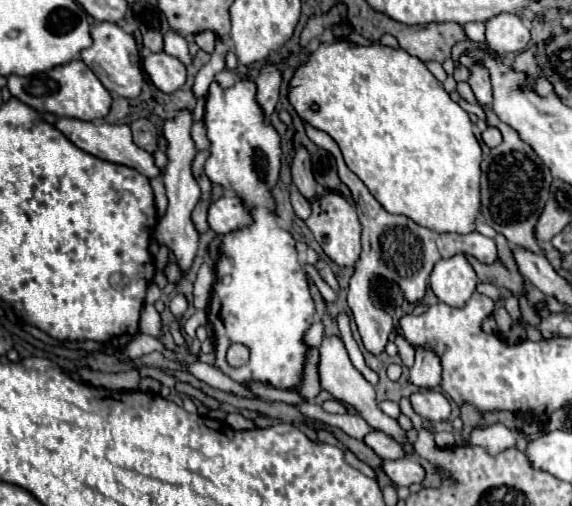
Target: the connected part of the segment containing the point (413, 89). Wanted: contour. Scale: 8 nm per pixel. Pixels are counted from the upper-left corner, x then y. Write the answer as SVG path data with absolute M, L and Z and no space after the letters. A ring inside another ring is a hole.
M333 41L333 43L321 43L319 49L315 53L311 53L311 57L307 59L307 63L303 63L293 81L291 81L291 93L289 93L291 103L295 105L299 117L305 117L313 127L319 127L321 131L327 131L341 147L343 157L347 167L369 187L369 191L373 193L373 197L381 203L381 207L385 207L389 213L401 213L411 217L415 223L433 229L437 233L459 233L459 235L467 235L471 231L475 231L475 223L477 217L481 217L481 159L483 159L483 151L481 151L481 143L477 141L475 133L473 133L473 123L469 119L469 115L461 109L459 103L455 103L447 91L441 87L441 83L433 77L433 73L413 55L405 53L403 49L389 49L389 47L381 47L381 45L369 45L369 47L349 47L345 41ZM317 103L319 111L313 111L311 105Z

